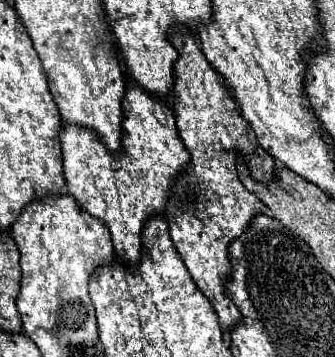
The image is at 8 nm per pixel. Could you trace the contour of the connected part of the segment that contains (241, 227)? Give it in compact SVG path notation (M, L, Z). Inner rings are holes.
M173 25L167 35L179 53L179 59L175 63L173 109L177 117L177 131L191 155L191 163L185 175L179 177L177 195L171 199L165 217L169 223L171 239L183 263L187 265L201 293L211 301L219 317L221 333L223 337L227 337L231 329L235 329L235 325L241 325L239 309L225 295L225 285L227 281L231 281L235 271L231 263L233 257L229 255L229 245L247 231L251 219L267 211L267 207L241 183L237 161L243 159L251 177L257 183L267 185L269 181L275 181L275 159L257 143L253 129L241 117L229 89L225 89L225 83L197 47L195 35L189 33L189 29L183 25ZM187 189L195 191L197 201L195 205L179 209L181 195L185 195Z

